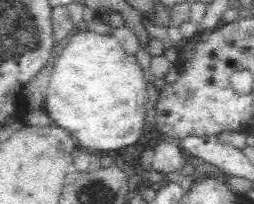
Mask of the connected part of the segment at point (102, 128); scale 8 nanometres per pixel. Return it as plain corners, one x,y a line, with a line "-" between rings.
93,26
91,29
80,27
61,46
53,65
43,106
55,125
67,129
76,141
79,139
79,145
83,145
82,149
111,151
137,143
144,130
147,99
149,93
145,75
135,55
127,53
111,33

